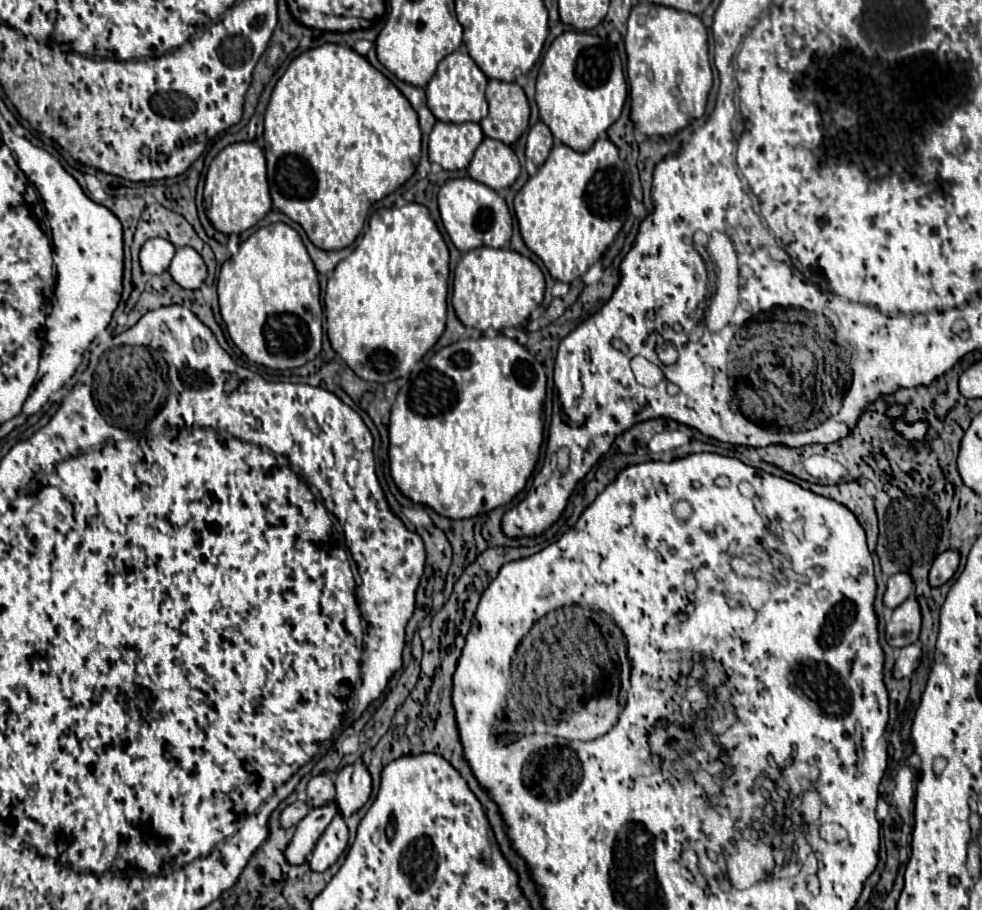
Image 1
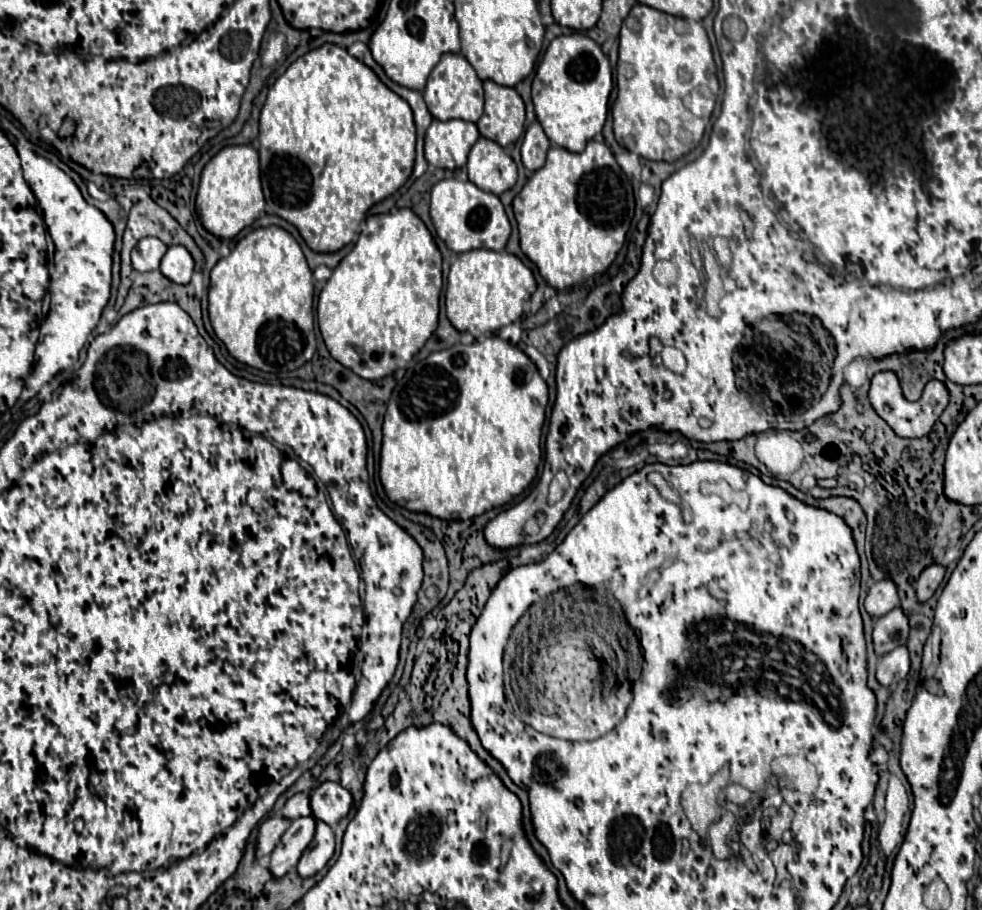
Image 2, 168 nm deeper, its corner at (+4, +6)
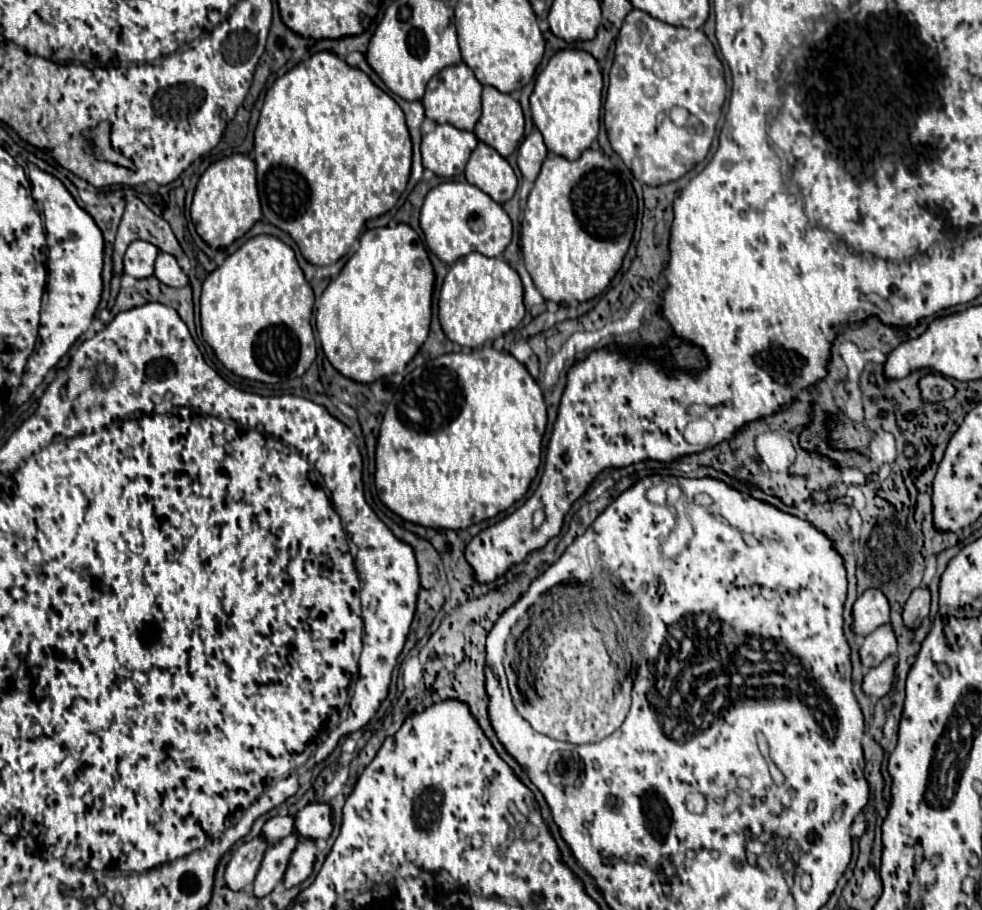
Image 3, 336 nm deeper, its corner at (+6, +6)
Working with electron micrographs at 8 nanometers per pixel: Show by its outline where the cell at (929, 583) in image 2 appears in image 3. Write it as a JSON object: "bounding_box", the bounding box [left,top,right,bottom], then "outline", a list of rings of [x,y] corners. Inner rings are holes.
{"bounding_box":[904,586,930,628],"outline":[[[920,586],[912,592],[912,596],[908,598],[906,606],[904,606],[904,624],[908,628],[918,628],[920,622],[928,616],[930,610],[930,590]]]}

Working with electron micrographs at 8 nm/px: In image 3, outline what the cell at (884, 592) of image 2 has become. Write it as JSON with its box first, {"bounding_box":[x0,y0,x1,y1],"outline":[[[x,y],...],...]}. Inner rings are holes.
{"bounding_box":[854,588,890,636],"outline":[[[870,588],[858,596],[854,604],[854,630],[858,636],[866,636],[880,624],[890,620],[890,604],[882,590]]]}

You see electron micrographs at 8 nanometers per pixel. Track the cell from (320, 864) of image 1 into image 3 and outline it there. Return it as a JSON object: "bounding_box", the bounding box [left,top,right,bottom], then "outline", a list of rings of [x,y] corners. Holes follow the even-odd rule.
{"bounding_box":[284,838,318,888],"outline":[[[302,838],[302,842],[298,842],[298,846],[290,858],[290,864],[286,868],[286,874],[284,874],[284,884],[288,888],[298,886],[312,874],[312,868],[316,862],[316,852],[318,852],[318,848],[312,838]]]}

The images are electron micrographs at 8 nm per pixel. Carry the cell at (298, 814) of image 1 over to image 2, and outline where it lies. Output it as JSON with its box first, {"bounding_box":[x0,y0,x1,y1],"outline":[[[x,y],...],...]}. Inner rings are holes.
{"bounding_box":[256,818,290,862],"outline":[[[268,818],[260,830],[258,830],[258,838],[256,838],[256,860],[264,862],[266,856],[270,856],[270,852],[274,850],[274,846],[278,844],[280,836],[286,832],[286,828],[290,826],[288,820],[284,818]]]}

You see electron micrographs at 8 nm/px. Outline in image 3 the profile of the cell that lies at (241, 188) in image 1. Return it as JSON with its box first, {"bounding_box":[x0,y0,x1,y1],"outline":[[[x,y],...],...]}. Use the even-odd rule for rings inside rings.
{"bounding_box":[190,154,262,248],"outline":[[[232,154],[210,164],[198,180],[190,218],[202,240],[214,248],[226,248],[234,240],[242,238],[262,218],[254,160],[246,154]]]}

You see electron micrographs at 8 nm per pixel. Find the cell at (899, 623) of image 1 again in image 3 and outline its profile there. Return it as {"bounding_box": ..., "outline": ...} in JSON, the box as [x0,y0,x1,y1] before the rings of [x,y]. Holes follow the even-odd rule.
{"bounding_box":[860,624,896,668],"outline":[[[882,624],[872,632],[872,636],[866,636],[860,646],[860,658],[866,668],[878,666],[886,656],[896,654],[896,634],[892,630],[892,624]]]}

